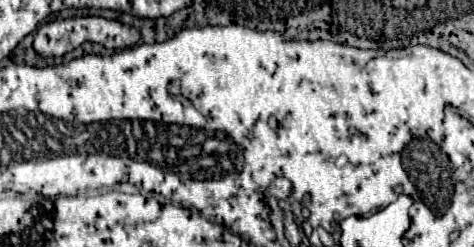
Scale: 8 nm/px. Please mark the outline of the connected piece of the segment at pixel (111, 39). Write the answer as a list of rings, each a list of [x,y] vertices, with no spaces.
[[[88,16],[88,18],[68,18],[68,20],[56,20],[56,22],[50,22],[46,26],[42,26],[36,36],[34,36],[34,50],[38,56],[44,56],[44,58],[60,58],[64,56],[66,52],[78,48],[82,42],[90,40],[90,42],[98,42],[106,48],[116,48],[116,50],[124,50],[124,48],[130,48],[138,42],[140,38],[140,32],[132,26],[124,26],[116,20],[106,20],[106,18],[100,18],[100,16]]]

